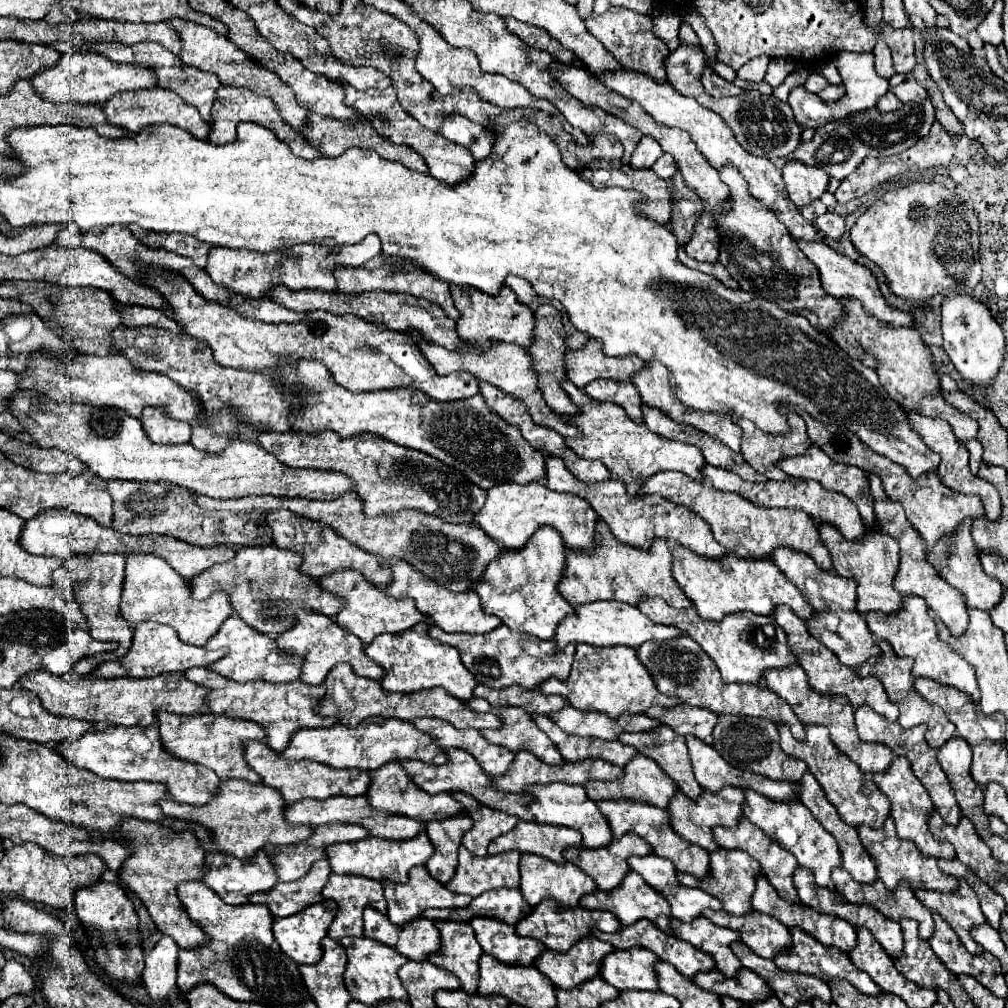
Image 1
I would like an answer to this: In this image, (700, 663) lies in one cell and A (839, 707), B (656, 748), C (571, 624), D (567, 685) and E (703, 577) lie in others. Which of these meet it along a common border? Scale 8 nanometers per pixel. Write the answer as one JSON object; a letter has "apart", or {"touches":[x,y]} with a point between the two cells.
{"A":{"touches":[785,701]},"B":"apart","C":{"touches":[658,641]},"D":{"touches":[653,679]},"E":"apart"}

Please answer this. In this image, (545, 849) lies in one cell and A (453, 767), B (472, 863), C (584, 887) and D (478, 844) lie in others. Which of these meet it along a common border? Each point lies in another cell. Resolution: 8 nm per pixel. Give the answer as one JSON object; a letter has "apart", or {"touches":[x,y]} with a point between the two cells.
{"A":{"touches":[526,820]},"B":{"touches":[505,851]},"C":{"touches":[543,857]},"D":{"touches":[499,836]}}

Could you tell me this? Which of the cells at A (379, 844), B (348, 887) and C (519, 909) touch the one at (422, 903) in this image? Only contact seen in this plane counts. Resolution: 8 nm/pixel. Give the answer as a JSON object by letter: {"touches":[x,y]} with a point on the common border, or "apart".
{"A":{"touches":[407,876]},"B":{"touches":[384,898]},"C":{"touches":[439,908]}}

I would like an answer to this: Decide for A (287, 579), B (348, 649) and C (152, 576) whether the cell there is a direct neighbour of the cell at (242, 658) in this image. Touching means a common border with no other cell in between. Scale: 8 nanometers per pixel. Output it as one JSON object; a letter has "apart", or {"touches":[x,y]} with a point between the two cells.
{"A":{"touches":[252,627]},"B":{"touches":[288,656]},"C":{"touches":[216,631]}}

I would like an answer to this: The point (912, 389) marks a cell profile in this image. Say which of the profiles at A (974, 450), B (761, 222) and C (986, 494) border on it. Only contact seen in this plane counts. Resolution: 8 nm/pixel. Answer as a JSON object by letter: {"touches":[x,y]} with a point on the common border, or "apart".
{"A":{"touches":[966,438]},"B":{"touches":[840,317]},"C":{"touches":[935,417]}}

